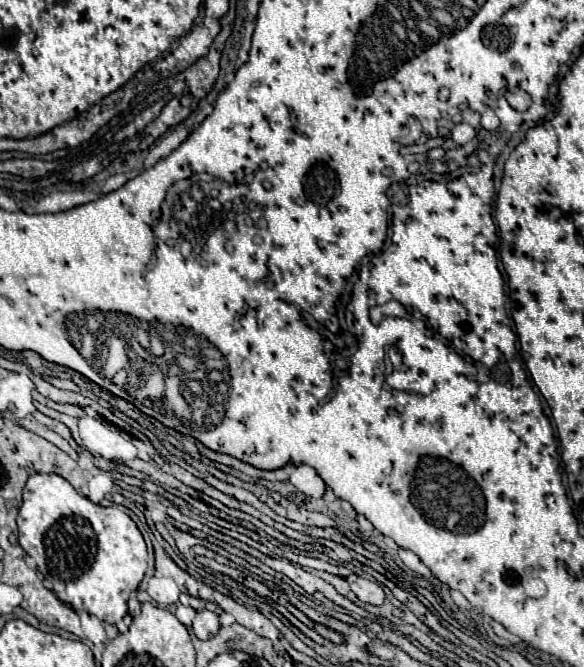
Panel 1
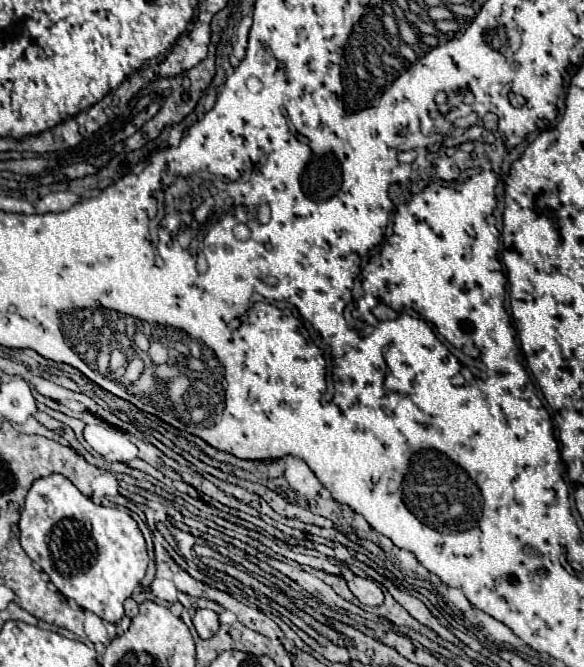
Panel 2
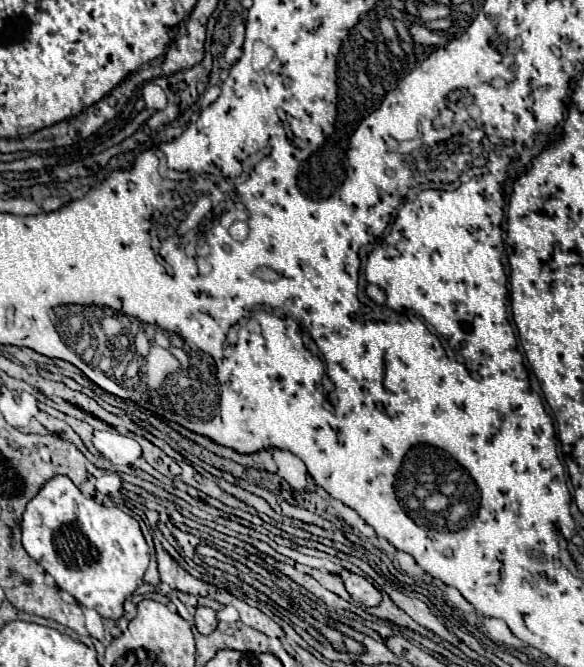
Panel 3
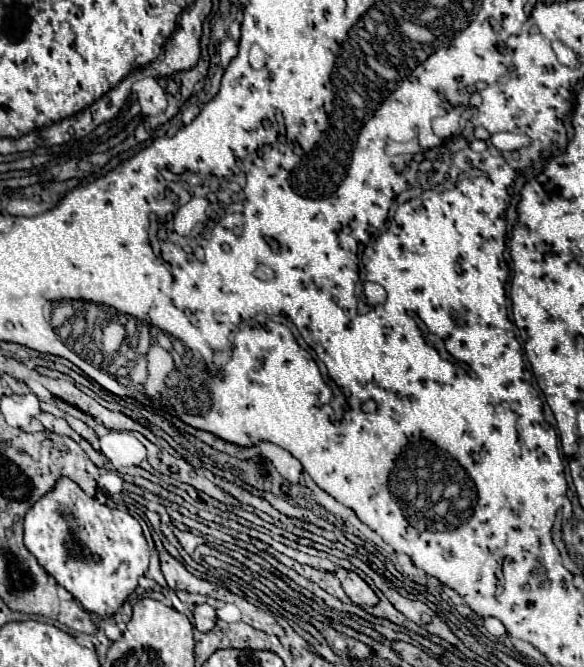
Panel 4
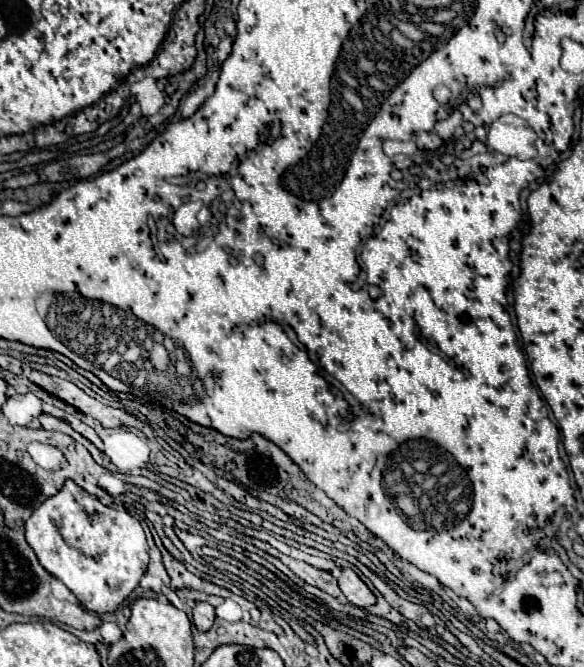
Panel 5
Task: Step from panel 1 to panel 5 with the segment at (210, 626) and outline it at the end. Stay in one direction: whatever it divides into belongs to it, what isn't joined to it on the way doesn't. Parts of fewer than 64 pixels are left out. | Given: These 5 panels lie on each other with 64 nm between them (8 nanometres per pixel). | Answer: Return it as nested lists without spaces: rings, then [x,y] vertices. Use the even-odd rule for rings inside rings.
[[[196,602],[194,606],[194,626],[198,630],[208,630],[214,622],[216,614],[214,614],[214,606],[210,606],[208,602]]]

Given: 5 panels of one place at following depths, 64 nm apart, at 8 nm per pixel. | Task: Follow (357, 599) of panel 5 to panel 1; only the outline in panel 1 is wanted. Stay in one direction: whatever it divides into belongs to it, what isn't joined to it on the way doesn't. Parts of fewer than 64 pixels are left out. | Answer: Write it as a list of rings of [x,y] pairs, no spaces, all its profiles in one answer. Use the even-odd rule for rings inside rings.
[[[348,572],[346,580],[348,580],[352,592],[354,592],[362,602],[366,602],[366,604],[376,604],[376,606],[380,606],[380,604],[384,602],[386,594],[384,594],[382,586],[380,586],[376,580],[360,578],[360,576],[356,576],[354,572]]]

